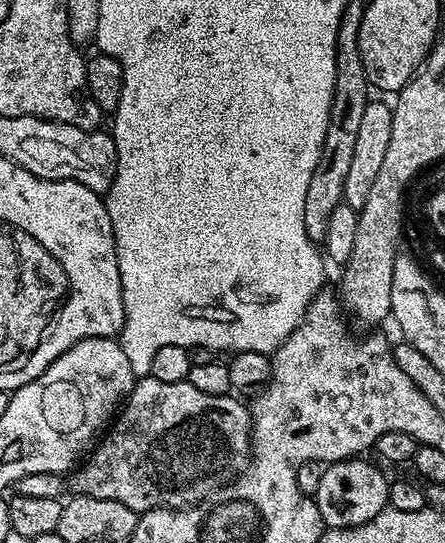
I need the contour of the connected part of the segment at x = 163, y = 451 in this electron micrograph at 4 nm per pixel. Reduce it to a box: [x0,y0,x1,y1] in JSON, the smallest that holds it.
[67,376,252,515]

